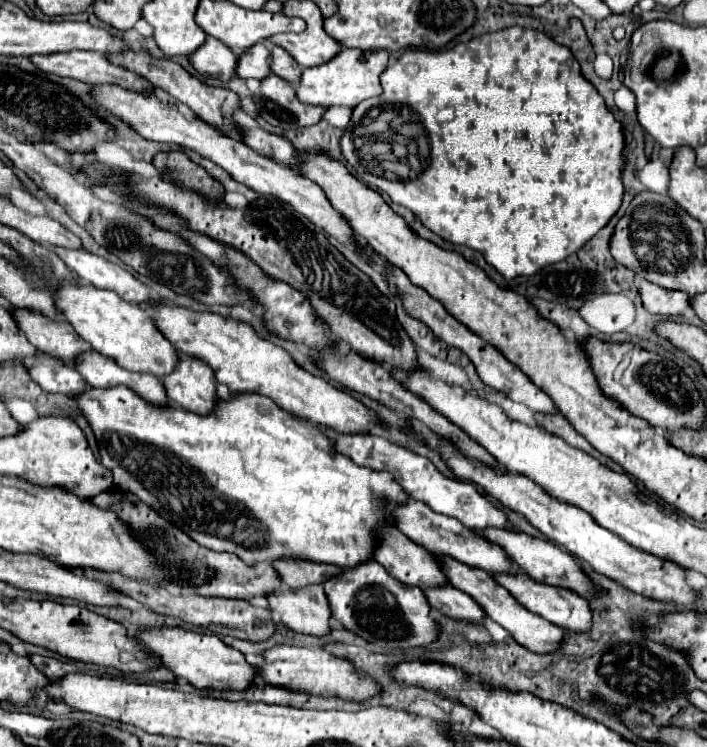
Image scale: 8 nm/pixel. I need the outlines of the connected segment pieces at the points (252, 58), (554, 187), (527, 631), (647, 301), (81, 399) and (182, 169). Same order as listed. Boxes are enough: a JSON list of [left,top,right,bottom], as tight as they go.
[[237,44,271,78],[341,26,625,280],[443,558,563,654],[639,280,691,318],[75,386,409,568],[153,152,223,200]]

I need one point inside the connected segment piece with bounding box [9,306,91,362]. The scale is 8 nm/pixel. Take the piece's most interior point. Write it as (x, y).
(54, 337)

